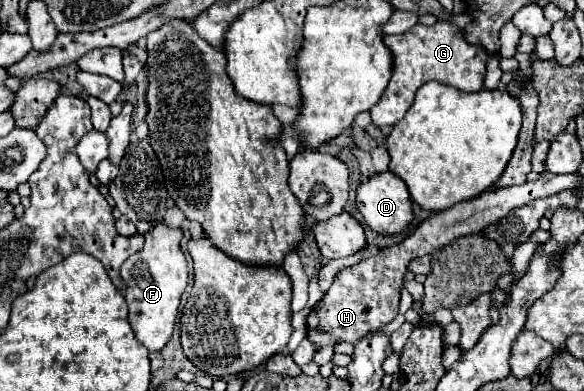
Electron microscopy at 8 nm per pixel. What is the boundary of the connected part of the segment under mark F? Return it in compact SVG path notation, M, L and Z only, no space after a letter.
M159 223L145 233L143 249L121 265L121 277L127 287L125 301L129 305L129 323L137 341L143 343L149 353L157 353L169 343L179 313L181 293L187 287L187 259L179 247L181 237L181 229L169 229L165 223Z

